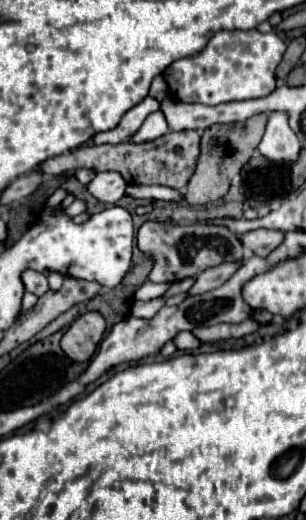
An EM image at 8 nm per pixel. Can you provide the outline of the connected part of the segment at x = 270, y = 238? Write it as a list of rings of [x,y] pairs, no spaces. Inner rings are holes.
[[[259,228],[259,230],[251,230],[247,234],[243,234],[243,246],[249,248],[253,254],[257,256],[265,256],[271,254],[281,242],[285,240],[285,234],[281,230],[267,230],[267,228]]]

